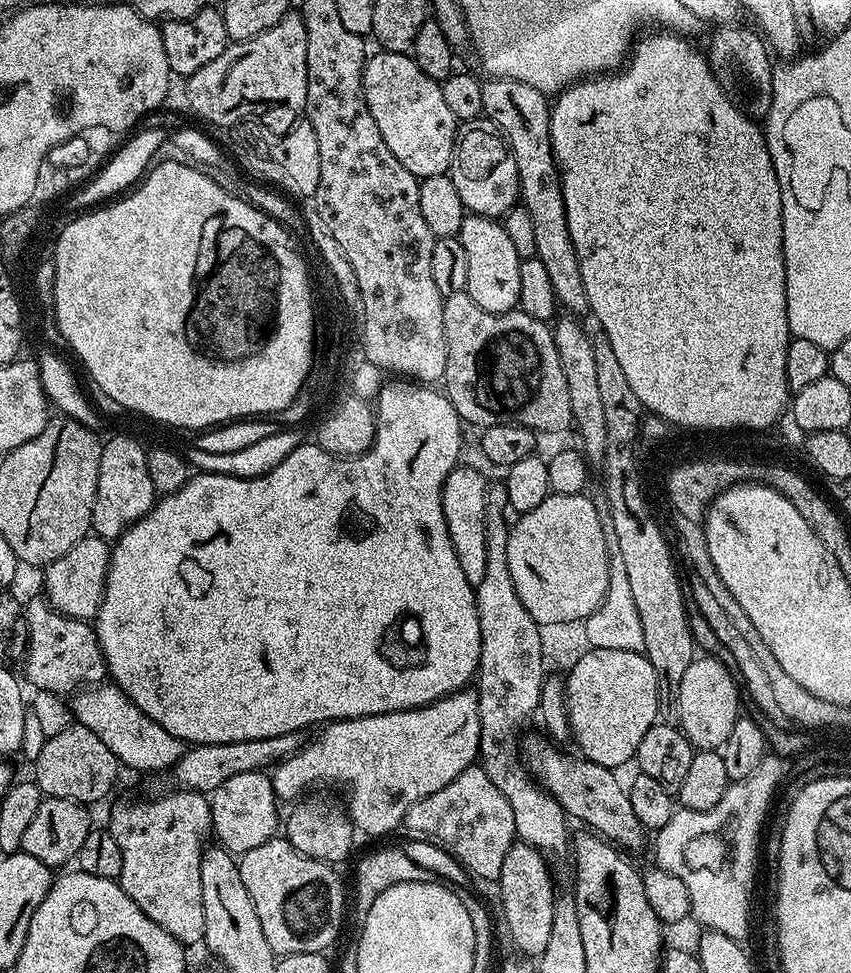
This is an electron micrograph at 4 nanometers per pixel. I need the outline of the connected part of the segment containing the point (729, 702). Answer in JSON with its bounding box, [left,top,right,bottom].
[678,654,742,750]

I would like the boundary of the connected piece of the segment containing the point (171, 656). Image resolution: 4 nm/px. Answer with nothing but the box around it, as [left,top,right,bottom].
[94,378,482,745]

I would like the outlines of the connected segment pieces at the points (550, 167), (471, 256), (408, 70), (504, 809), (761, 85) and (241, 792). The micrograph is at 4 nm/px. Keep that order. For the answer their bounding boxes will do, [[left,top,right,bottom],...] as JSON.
[[482,76,587,314],[458,214,522,312],[364,50,458,178],[403,766,517,881],[706,26,772,118],[208,771,282,854]]

